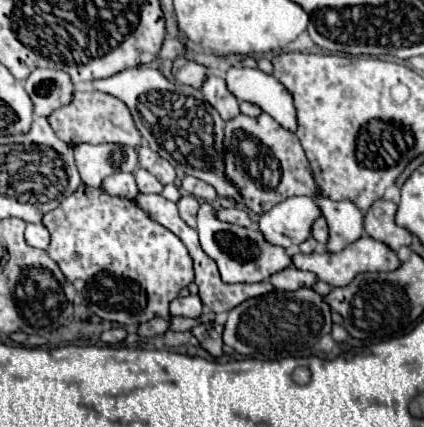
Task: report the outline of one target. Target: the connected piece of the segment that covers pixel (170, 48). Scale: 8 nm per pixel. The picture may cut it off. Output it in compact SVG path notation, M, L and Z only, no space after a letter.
M164 40L162 42L162 48L160 48L160 54L158 58L168 58L168 60L174 60L178 54L184 52L184 44L178 42L178 40Z

